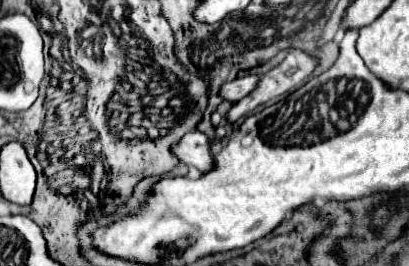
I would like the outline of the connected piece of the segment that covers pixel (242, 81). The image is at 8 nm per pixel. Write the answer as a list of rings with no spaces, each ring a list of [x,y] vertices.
[[[243,76],[243,78],[235,78],[233,82],[227,82],[219,88],[219,96],[223,100],[229,100],[229,102],[237,102],[241,98],[245,98],[255,86],[257,86],[257,76]]]

